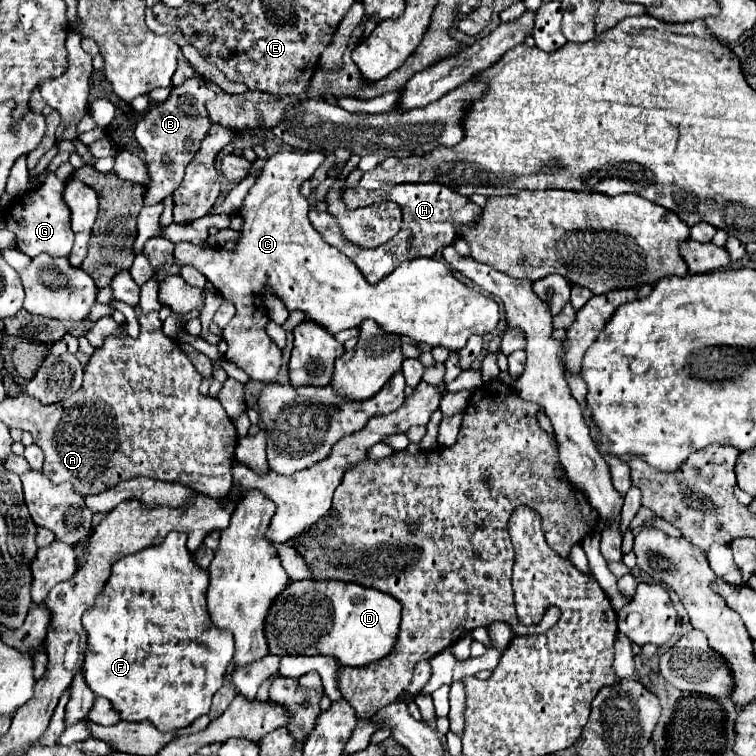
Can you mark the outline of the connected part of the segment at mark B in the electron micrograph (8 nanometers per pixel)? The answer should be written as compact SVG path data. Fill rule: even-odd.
M195 74L193 78L185 80L181 86L171 88L171 94L165 102L151 108L137 124L135 138L139 146L145 150L147 168L151 172L151 184L145 194L145 204L153 206L165 200L173 190L181 184L185 176L187 164L197 154L203 138L207 136L207 130L211 126L211 120L205 110L205 102L211 100L211 90L207 88L203 76Z

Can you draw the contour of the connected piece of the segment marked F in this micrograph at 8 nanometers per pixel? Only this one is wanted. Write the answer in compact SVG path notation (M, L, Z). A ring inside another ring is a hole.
M171 532L161 544L145 548L143 552L137 552L137 554L129 554L129 556L117 560L111 566L111 576L109 576L99 600L95 600L93 608L89 608L83 614L83 626L87 630L87 642L89 642L87 644L87 656L83 660L83 670L85 670L85 680L91 686L91 690L97 696L107 698L111 702L111 706L115 708L115 712L119 712L121 720L127 720L127 722L149 720L161 732L173 732L173 730L191 726L195 718L199 718L199 716L209 712L213 694L225 682L225 674L227 674L231 656L235 654L235 644L231 640L231 632L219 632L219 628L215 628L215 624L211 624L211 616L209 616L209 610L207 610L207 586L209 586L209 574L207 574L207 570L201 570L193 562L193 556L185 548L185 536L181 532Z

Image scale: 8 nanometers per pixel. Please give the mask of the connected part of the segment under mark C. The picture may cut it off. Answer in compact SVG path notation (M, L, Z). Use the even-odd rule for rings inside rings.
M279 152L271 156L263 164L259 178L249 188L243 200L243 206L239 210L239 216L243 218L243 228L239 230L241 236L233 250L225 250L221 246L203 248L203 246L195 246L189 242L175 244L175 250L173 250L175 264L191 264L199 268L199 272L203 272L203 276L215 286L217 294L221 294L225 300L229 300L235 306L235 316L223 330L223 338L229 346L225 354L227 360L231 360L241 370L245 370L253 380L275 382L279 368L281 368L281 358L277 358L277 344L265 332L265 326L267 326L265 320L269 320L267 310L263 306L265 290L275 294L289 312L301 310L307 320L317 322L329 334L337 334L349 328L359 328L363 320L371 318L385 332L409 336L413 342L425 342L429 346L445 346L449 350L461 350L467 344L469 336L473 334L483 336L483 334L493 332L499 322L497 302L461 284L445 262L435 260L435 258L407 260L387 278L383 278L379 284L369 284L359 272L359 268L345 254L329 246L319 236L319 232L311 226L307 218L309 202L301 196L299 190L301 190L301 184L309 180L313 172L323 164L323 160L325 160L323 152Z

